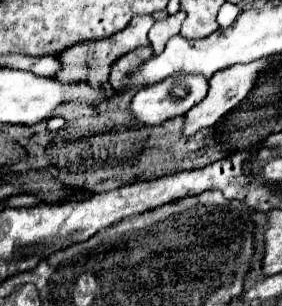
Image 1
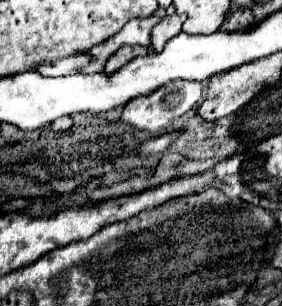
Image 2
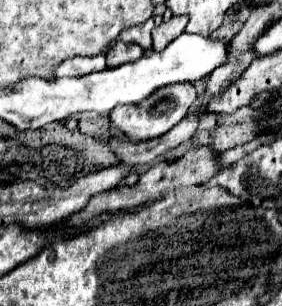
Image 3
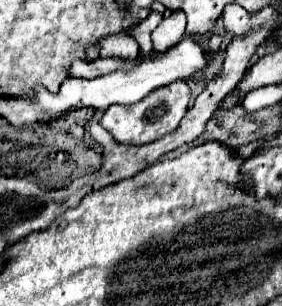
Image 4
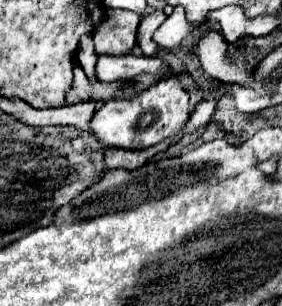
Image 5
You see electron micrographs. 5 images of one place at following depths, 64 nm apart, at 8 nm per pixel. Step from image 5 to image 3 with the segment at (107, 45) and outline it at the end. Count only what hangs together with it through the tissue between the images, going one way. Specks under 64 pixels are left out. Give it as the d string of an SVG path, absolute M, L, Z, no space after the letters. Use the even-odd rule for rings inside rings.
M118 44L112 52L114 52L114 56L106 54L106 60L108 60L106 66L108 68L116 68L116 66L120 66L120 64L124 64L128 60L136 60L136 58L140 58L144 54L144 50L140 46L136 46L136 44Z

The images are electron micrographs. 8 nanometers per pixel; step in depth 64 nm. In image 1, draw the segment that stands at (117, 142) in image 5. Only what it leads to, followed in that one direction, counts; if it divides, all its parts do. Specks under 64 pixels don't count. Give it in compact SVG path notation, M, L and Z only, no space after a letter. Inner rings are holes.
M180 72L180 76L168 76L168 80L152 84L152 88L142 88L134 96L130 110L140 122L158 126L174 116L186 114L206 96L206 92L208 80L204 76Z

